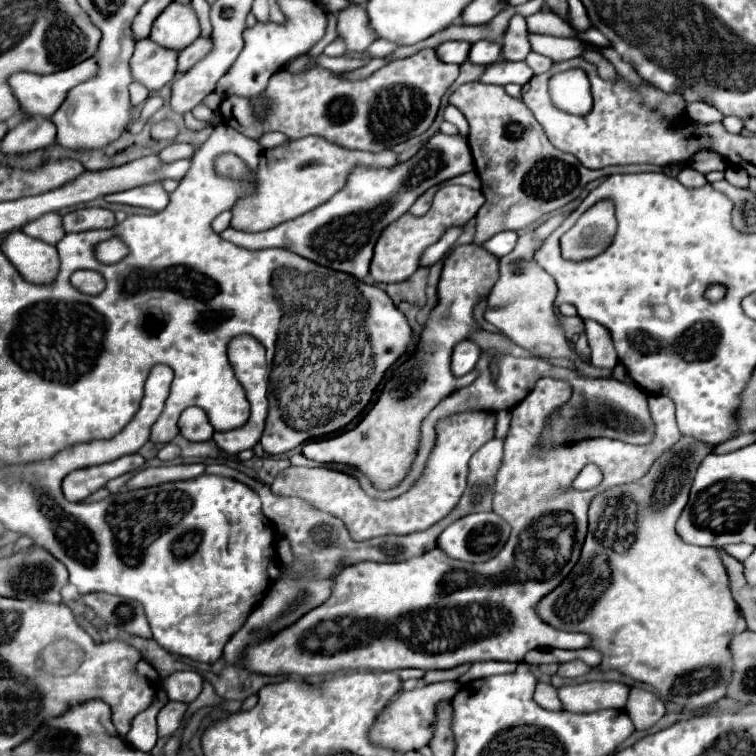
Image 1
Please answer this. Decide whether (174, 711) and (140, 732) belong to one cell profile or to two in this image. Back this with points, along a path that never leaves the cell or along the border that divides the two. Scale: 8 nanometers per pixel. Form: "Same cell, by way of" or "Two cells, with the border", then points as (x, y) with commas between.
Two cells, with the border (159, 738), (157, 732), (158, 726), (156, 723), (156, 718), (160, 710), (164, 708), (164, 706), (169, 701)

